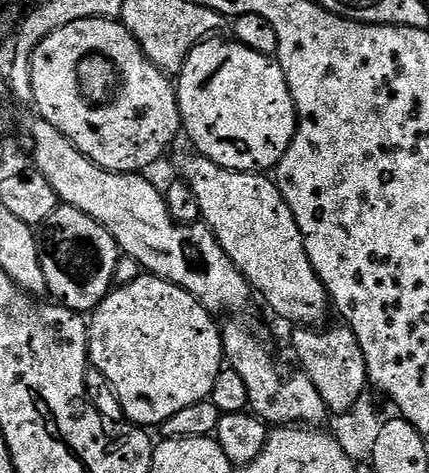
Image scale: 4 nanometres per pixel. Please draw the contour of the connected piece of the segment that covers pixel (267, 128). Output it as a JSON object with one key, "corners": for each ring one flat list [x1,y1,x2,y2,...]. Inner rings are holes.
{"corners":[[206,40,199,45,191,53,186,56,185,62,181,65,179,73,175,78,175,89,177,92,177,103,179,104,179,112,181,113,181,125,184,133,189,133,189,138,193,141,193,146,198,155,203,158,210,158,217,166,222,166,225,170,234,172,269,172,278,166,283,160,283,156,287,152,287,148,293,143,293,137,297,131,297,109,293,103,293,97,289,91,289,85,285,79,285,73,281,67,280,61,276,57,260,54,259,52,251,52,251,48,240,46,236,40,228,40,229,42,213,42,217,40]]}

